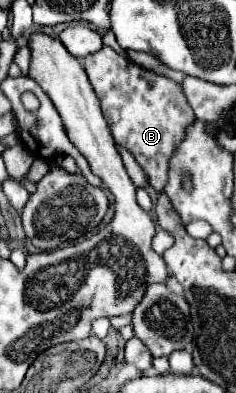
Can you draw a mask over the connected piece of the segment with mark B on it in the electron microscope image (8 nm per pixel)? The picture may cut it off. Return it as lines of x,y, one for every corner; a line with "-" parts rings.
110,47
84,59
88,79
102,103
102,113
110,125
114,143
134,155
138,165
146,171
154,191
164,191
168,181
168,163
176,147
184,141
186,129
196,121
182,87
164,75
156,75
128,57
118,55

